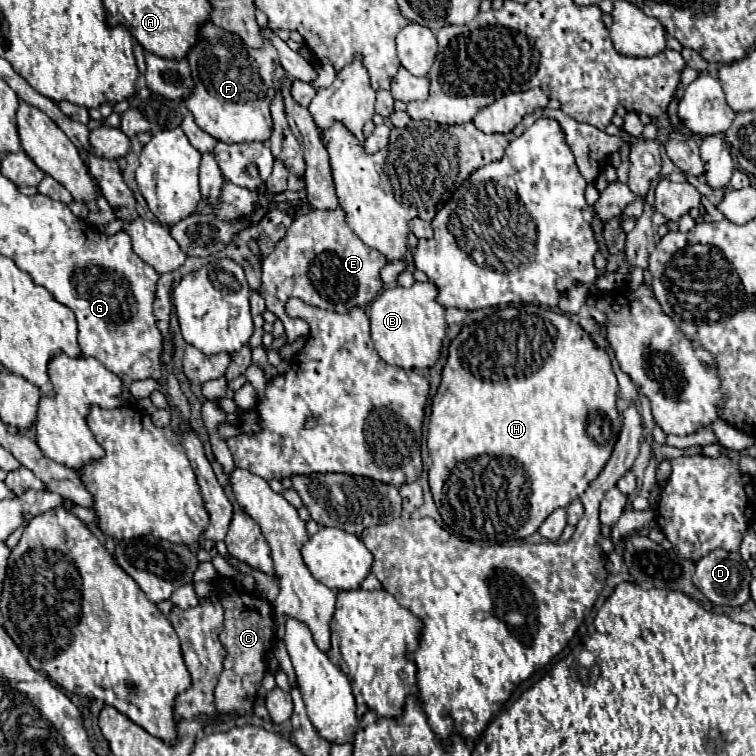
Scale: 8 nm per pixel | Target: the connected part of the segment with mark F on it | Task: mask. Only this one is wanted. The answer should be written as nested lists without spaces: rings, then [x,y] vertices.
[[[210,20],[200,24],[198,42],[186,56],[196,86],[182,100],[192,112],[196,124],[226,144],[234,142],[266,142],[272,134],[270,100],[274,98],[274,70],[278,52],[270,40],[260,48],[246,46],[236,34],[214,26]]]

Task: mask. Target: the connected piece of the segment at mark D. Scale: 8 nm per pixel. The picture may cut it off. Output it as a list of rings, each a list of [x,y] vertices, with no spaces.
[[[716,548],[696,562],[694,586],[718,606],[742,606],[750,598],[750,570],[738,552]]]

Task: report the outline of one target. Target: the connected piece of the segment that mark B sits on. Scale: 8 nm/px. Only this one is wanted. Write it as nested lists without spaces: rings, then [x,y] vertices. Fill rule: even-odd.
[[[414,282],[410,288],[386,288],[374,298],[368,310],[372,342],[384,362],[400,368],[426,370],[438,360],[446,334],[446,320],[444,308],[436,302],[436,296],[438,288],[432,282]]]

